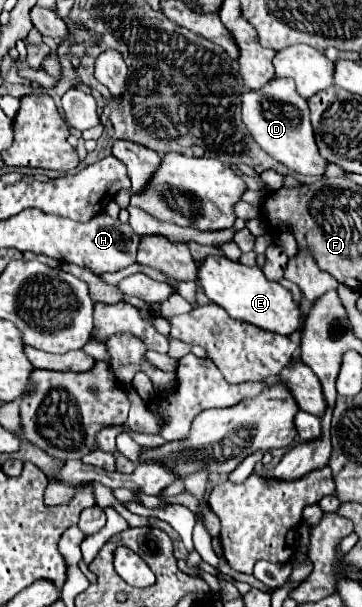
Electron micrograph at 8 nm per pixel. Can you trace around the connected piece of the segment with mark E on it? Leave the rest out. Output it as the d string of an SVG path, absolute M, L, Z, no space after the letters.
M207 256L197 266L197 282L211 302L219 304L231 318L255 324L263 330L289 336L301 328L301 310L293 302L291 292L287 292L279 282L265 278L261 268L249 268L227 256Z

